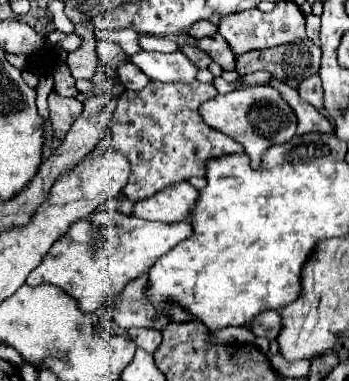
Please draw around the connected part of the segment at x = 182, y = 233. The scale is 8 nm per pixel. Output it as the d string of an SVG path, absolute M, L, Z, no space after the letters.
M93 212L85 220L75 222L69 232L51 246L43 262L27 276L27 284L53 284L69 296L75 296L83 312L95 312L107 304L109 296L123 292L127 282L147 274L155 260L189 238L191 232L189 222L159 224L121 212Z

